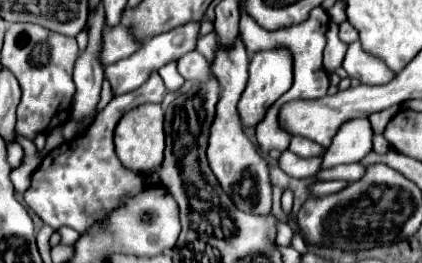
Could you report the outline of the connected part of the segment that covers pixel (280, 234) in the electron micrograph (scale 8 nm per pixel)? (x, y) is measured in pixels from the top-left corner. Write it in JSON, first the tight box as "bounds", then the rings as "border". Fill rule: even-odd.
{"bounds":[277,221,293,245],"border":[[[279,221],[277,223],[277,243],[279,245],[289,245],[291,237],[293,237],[293,229],[285,221]]]}

